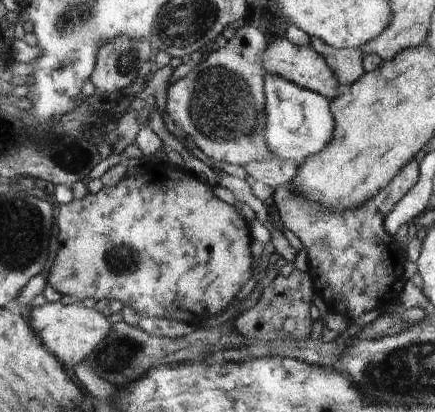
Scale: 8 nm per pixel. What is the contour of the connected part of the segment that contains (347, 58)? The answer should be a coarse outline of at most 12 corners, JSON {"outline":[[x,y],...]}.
{"outline":[[309,43],[338,76],[342,89],[367,72],[361,50]]}

